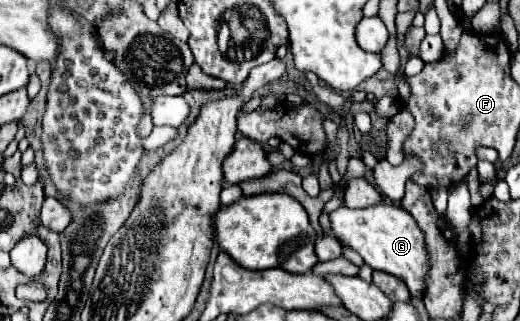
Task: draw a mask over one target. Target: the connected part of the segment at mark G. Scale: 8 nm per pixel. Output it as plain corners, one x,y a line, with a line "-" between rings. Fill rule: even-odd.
381,201
365,209
351,209
341,205
337,211
329,215
329,219
331,219
333,235
345,247
357,251
371,269
385,271
403,279
413,297
423,297
423,289
425,289
423,279
429,269
425,255
425,241
415,219
405,209
387,201

